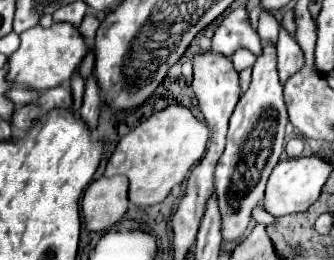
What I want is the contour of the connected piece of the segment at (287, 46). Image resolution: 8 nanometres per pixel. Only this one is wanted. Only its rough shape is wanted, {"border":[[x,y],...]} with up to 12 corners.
{"border":[[280,29],[278,75],[284,85],[304,65],[300,45]]}

